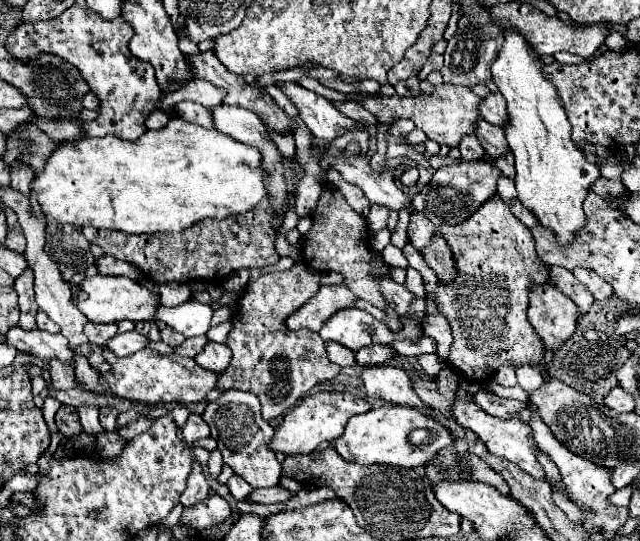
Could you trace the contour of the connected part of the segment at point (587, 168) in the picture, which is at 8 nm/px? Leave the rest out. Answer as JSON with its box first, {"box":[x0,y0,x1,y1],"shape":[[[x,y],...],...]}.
{"box":[491,31,601,245],"shape":[[[509,31],[505,33],[503,49],[499,51],[491,71],[495,85],[507,99],[509,125],[505,137],[515,155],[517,199],[545,229],[555,233],[559,245],[569,245],[579,229],[585,227],[583,201],[593,181],[601,177],[601,171],[599,165],[589,163],[583,151],[573,145],[571,125],[561,99],[555,87],[545,81],[541,67],[543,63],[539,61],[539,55],[533,53],[515,31]]]}

